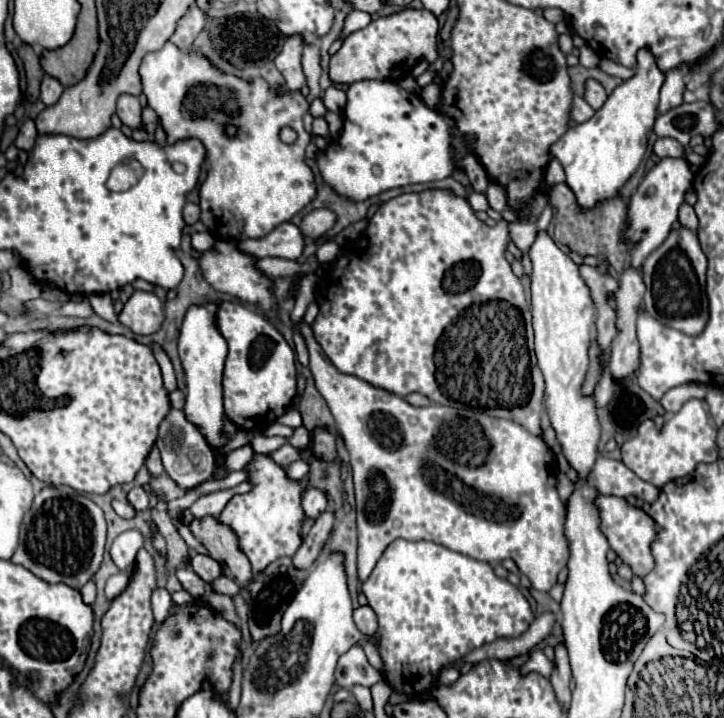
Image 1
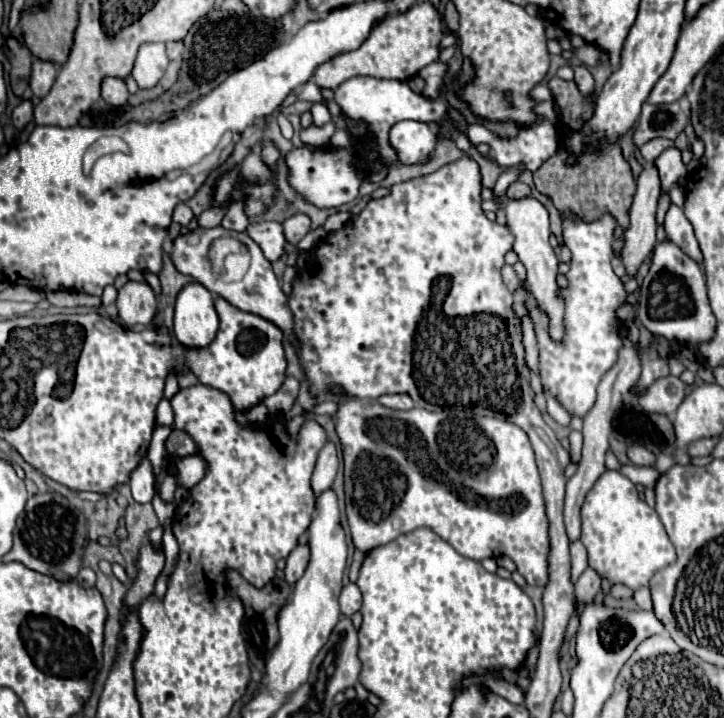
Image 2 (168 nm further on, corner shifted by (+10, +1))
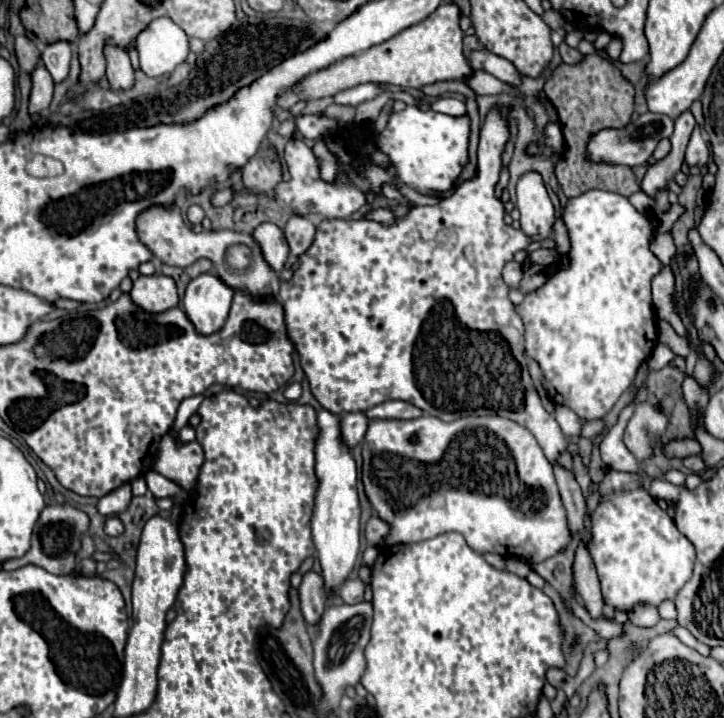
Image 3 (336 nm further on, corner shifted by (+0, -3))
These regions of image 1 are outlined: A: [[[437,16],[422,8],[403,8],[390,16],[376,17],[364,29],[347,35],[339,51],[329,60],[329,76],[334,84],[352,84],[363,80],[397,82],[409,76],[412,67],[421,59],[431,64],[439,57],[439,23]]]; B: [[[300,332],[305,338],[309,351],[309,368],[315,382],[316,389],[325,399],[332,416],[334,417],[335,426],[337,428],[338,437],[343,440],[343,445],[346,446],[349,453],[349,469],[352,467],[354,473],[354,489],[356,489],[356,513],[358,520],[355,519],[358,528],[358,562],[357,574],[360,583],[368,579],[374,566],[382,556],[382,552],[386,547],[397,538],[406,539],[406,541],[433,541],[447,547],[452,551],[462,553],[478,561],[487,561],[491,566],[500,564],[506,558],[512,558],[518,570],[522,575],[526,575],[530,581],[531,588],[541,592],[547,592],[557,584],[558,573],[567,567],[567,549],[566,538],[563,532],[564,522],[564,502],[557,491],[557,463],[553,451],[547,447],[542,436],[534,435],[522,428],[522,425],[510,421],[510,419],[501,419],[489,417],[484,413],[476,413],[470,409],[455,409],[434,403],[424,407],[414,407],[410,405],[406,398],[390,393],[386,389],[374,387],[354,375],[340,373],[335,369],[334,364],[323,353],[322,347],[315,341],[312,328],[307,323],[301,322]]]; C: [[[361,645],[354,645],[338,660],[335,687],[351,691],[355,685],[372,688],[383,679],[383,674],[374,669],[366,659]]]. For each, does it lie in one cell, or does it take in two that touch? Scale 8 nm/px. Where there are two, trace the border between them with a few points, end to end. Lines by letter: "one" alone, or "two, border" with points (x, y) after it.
A: one
B: one
C: one

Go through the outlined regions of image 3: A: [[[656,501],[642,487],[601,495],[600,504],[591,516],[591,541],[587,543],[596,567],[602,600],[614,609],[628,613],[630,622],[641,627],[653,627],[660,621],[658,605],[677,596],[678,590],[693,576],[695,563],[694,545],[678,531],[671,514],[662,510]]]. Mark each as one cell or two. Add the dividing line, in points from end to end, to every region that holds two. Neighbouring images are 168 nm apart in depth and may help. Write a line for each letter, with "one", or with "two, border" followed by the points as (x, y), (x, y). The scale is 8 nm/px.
A: two, border (656, 607), (648, 602), (639, 602), (628, 612)

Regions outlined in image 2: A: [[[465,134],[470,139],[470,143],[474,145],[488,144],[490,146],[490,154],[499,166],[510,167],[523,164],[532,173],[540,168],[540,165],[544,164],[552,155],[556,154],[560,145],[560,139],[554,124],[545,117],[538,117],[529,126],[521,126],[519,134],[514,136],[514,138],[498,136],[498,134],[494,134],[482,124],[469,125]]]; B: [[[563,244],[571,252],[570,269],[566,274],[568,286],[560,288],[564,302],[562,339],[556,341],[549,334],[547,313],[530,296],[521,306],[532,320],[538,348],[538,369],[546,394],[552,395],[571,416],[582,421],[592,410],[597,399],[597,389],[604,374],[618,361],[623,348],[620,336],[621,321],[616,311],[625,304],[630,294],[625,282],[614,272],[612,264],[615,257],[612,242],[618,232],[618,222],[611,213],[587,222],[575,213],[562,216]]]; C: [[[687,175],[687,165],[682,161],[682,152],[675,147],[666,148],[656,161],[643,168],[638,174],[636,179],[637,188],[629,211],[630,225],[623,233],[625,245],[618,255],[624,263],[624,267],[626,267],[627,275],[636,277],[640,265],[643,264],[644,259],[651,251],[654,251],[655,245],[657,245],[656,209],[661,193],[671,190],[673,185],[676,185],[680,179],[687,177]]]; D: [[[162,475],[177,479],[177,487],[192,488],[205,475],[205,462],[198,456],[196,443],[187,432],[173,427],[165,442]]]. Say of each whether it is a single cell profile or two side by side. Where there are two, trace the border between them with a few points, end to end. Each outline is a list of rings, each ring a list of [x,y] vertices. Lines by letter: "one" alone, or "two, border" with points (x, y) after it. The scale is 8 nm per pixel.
A: one
B: one
C: two, border (652, 163), (655, 165), (659, 175), (663, 192)
D: two, border (197, 453), (181, 455), (166, 456)

